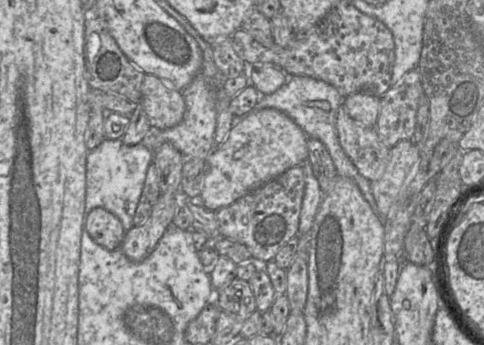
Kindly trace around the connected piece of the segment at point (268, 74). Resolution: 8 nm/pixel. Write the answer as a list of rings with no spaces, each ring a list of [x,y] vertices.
[[[256,62],[246,64],[245,75],[261,95],[268,95],[282,87],[289,78],[282,69],[274,64]]]

